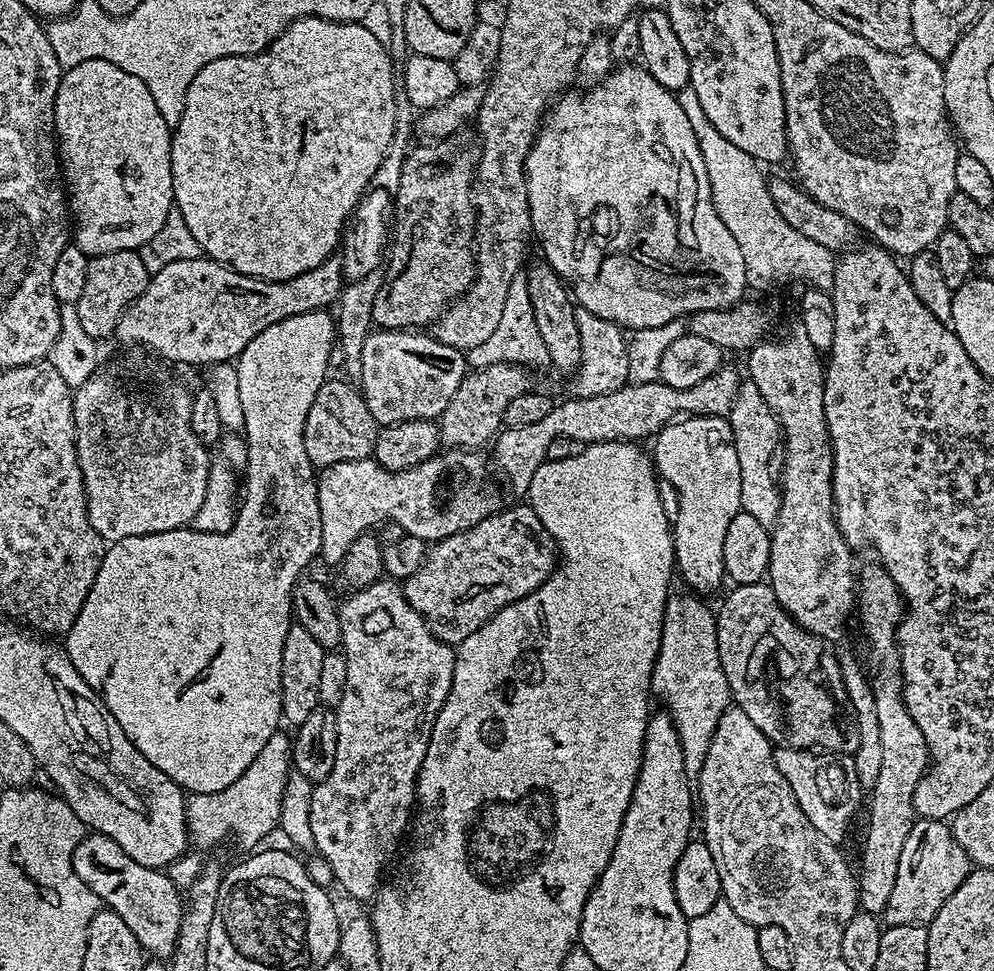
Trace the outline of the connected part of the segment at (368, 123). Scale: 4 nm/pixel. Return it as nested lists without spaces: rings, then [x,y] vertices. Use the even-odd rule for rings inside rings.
[[[307,16],[296,20],[274,43],[260,51],[257,56],[227,56],[214,62],[206,62],[190,90],[186,90],[186,106],[182,118],[172,128],[170,146],[170,170],[172,171],[172,198],[174,206],[181,211],[186,225],[198,240],[203,255],[209,260],[225,264],[236,272],[259,280],[289,280],[298,274],[316,272],[319,264],[337,251],[342,233],[356,205],[369,189],[371,179],[378,170],[383,156],[387,154],[395,126],[394,69],[385,41],[379,40],[368,29],[367,23],[343,24]]]

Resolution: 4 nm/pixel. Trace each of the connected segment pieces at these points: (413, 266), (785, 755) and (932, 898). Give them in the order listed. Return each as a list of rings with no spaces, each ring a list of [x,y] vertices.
[[[461,130],[453,136],[441,136],[431,142],[424,142],[421,148],[413,147],[405,158],[401,170],[401,182],[394,197],[394,231],[390,236],[390,255],[386,260],[384,268],[384,281],[378,296],[374,300],[373,306],[373,325],[379,326],[384,330],[420,330],[425,326],[431,325],[444,312],[445,308],[453,300],[459,300],[467,292],[468,287],[476,281],[476,252],[474,251],[474,233],[476,231],[476,205],[472,203],[472,182],[476,175],[476,162],[478,159],[478,144],[474,139],[473,133],[468,130]]]
[[[799,748],[775,749],[776,769],[786,778],[788,785],[796,796],[798,806],[802,806],[802,814],[810,818],[810,826],[837,846],[843,845],[848,836],[848,827],[856,816],[856,811],[862,808],[862,789],[860,779],[856,773],[855,763],[851,759],[835,760],[835,755],[820,754],[812,750],[801,751]]]
[[[917,819],[906,838],[906,846],[902,846],[902,858],[898,858],[898,879],[890,893],[890,902],[886,902],[883,923],[890,928],[931,924],[946,898],[962,886],[973,868],[972,859],[962,846],[958,846],[951,827],[945,821]]]

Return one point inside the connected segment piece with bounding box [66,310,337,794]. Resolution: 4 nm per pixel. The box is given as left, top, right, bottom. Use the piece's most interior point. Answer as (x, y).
(181, 636)

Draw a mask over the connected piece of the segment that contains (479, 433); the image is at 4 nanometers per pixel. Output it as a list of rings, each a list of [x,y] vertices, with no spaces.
[[[491,364],[485,368],[469,371],[462,378],[458,390],[454,390],[454,398],[450,398],[450,406],[446,406],[446,410],[438,417],[441,441],[448,446],[463,446],[469,450],[479,449],[481,447],[479,444],[486,443],[488,439],[489,443],[501,431],[506,406],[510,406],[510,402],[518,398],[518,394],[533,387],[528,372],[527,367],[519,364]]]

